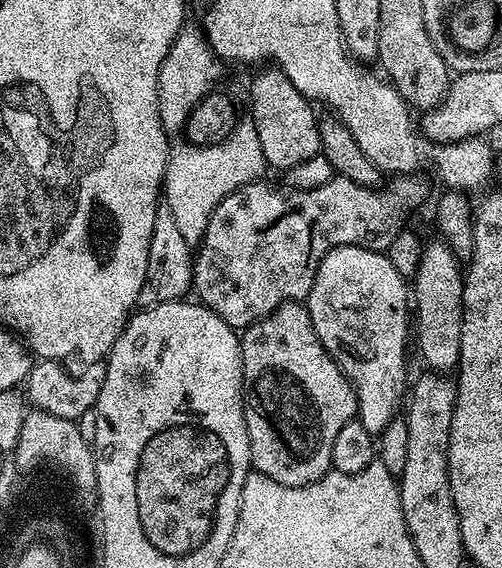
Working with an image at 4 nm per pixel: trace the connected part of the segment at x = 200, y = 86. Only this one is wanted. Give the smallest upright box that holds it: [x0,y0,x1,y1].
[158,28,224,135]

